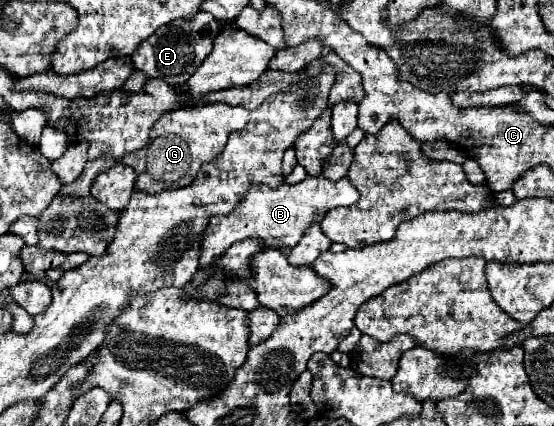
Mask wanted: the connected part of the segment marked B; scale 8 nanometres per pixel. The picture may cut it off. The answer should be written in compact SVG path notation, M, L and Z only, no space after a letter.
M306 176L306 180L302 180L300 184L280 184L276 190L270 190L268 186L250 186L230 214L210 218L202 234L200 266L208 266L212 258L220 258L220 254L224 254L234 242L240 242L244 238L258 238L274 248L292 248L302 238L310 222L320 222L326 210L332 210L336 206L352 206L358 198L360 194L352 186L352 182L348 182L348 178L330 182L322 176Z

